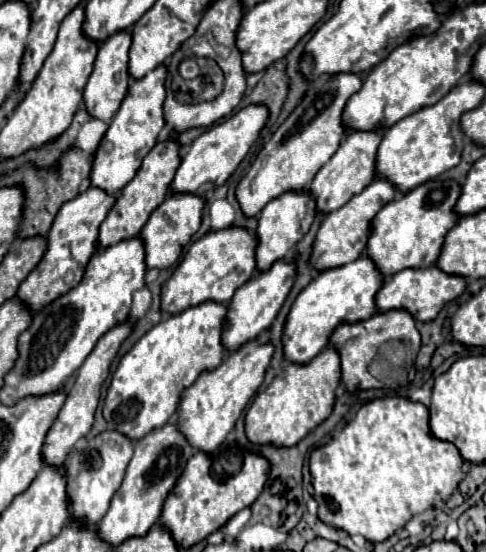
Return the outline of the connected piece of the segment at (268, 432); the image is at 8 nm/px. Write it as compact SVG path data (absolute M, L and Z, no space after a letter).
M324 348L312 362L300 366L300 364L288 364L284 368L284 372L280 376L274 378L274 382L260 392L254 402L250 404L246 418L244 418L244 430L246 430L246 438L252 444L258 446L296 446L296 442L300 442L308 432L312 432L318 424L322 424L334 406L334 392L340 384L340 356L334 348Z

